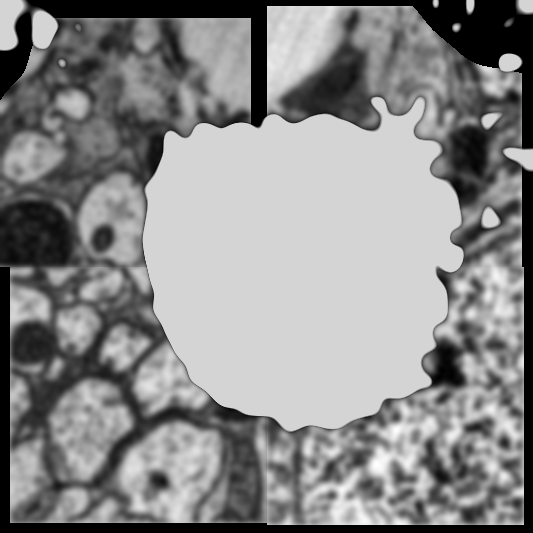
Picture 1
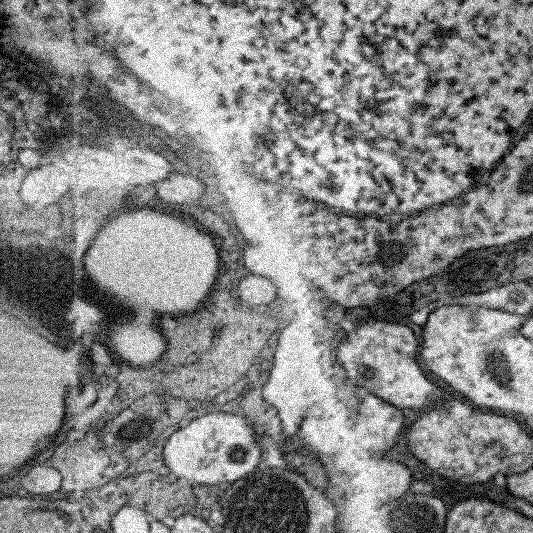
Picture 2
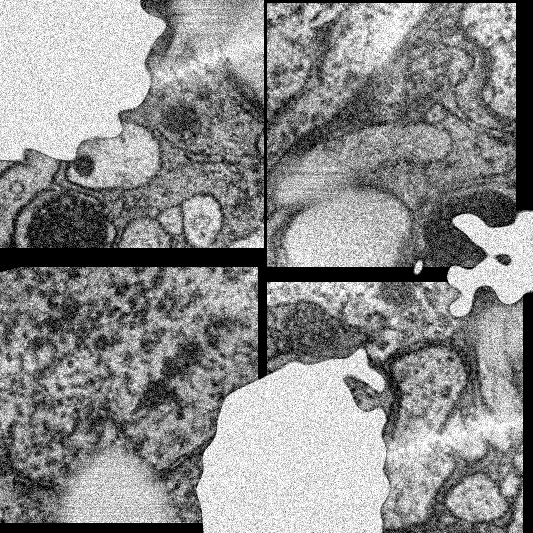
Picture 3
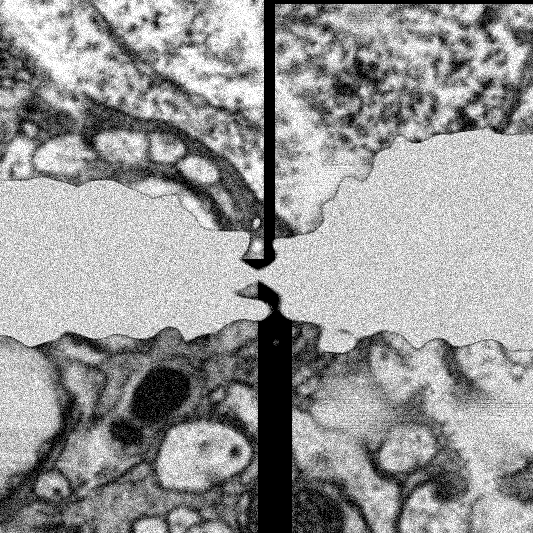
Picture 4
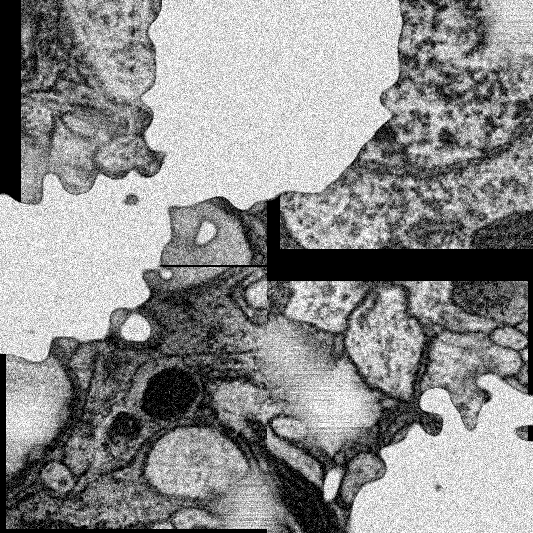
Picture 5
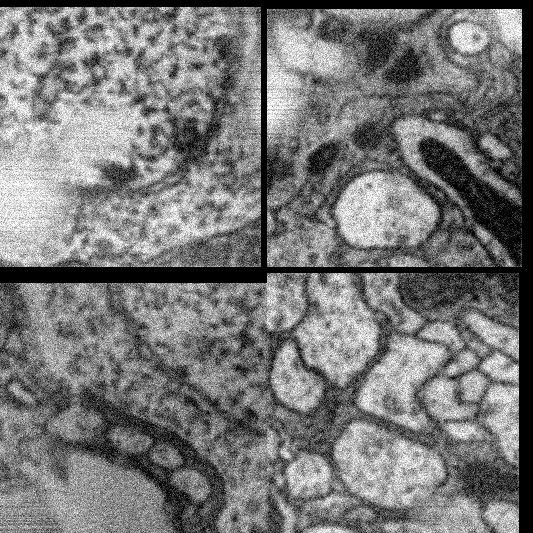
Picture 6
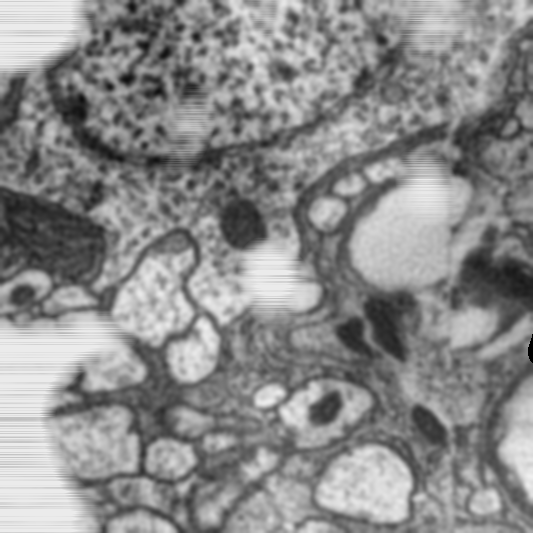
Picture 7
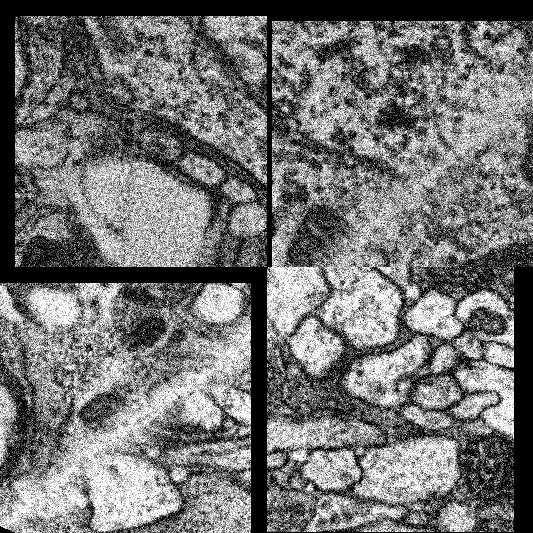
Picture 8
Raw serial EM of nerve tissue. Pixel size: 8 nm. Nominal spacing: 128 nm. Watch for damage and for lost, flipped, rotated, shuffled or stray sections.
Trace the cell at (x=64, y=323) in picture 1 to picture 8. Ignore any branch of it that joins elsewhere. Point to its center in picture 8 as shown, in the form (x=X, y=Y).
(x=332, y=471)

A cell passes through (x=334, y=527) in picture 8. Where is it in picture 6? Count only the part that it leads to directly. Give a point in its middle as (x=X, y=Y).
(x=329, y=508)

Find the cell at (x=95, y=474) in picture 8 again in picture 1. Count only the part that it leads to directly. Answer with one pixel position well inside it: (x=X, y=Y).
(x=111, y=220)

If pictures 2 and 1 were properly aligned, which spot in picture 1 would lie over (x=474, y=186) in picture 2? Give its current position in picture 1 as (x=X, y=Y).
(x=305, y=514)

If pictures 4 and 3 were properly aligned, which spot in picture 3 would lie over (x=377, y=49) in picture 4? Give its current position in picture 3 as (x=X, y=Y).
(x=101, y=351)

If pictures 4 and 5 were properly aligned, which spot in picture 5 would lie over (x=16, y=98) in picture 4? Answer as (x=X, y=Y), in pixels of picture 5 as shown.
(x=71, y=102)

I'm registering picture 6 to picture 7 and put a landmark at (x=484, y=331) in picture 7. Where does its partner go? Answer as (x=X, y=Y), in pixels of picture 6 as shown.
(x=276, y=49)

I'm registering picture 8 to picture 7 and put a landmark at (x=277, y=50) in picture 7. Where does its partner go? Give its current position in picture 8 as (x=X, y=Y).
(x=307, y=64)

